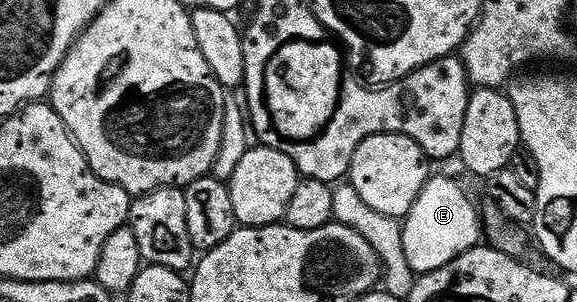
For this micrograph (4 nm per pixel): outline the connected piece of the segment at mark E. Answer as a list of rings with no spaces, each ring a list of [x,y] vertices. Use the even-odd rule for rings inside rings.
[[[437,175],[426,180],[420,197],[416,197],[416,205],[412,205],[402,223],[404,257],[408,257],[408,265],[415,276],[427,275],[448,265],[456,257],[479,246],[484,239],[484,219],[480,207],[478,211],[469,193],[456,180]]]

